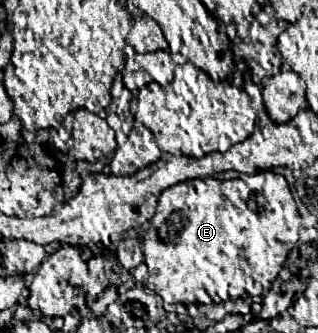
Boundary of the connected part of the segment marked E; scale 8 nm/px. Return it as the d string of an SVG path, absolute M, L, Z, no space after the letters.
M266 170L232 180L178 182L158 196L156 214L142 240L148 284L168 304L210 304L258 296L276 282L298 232L300 214L282 174Z

